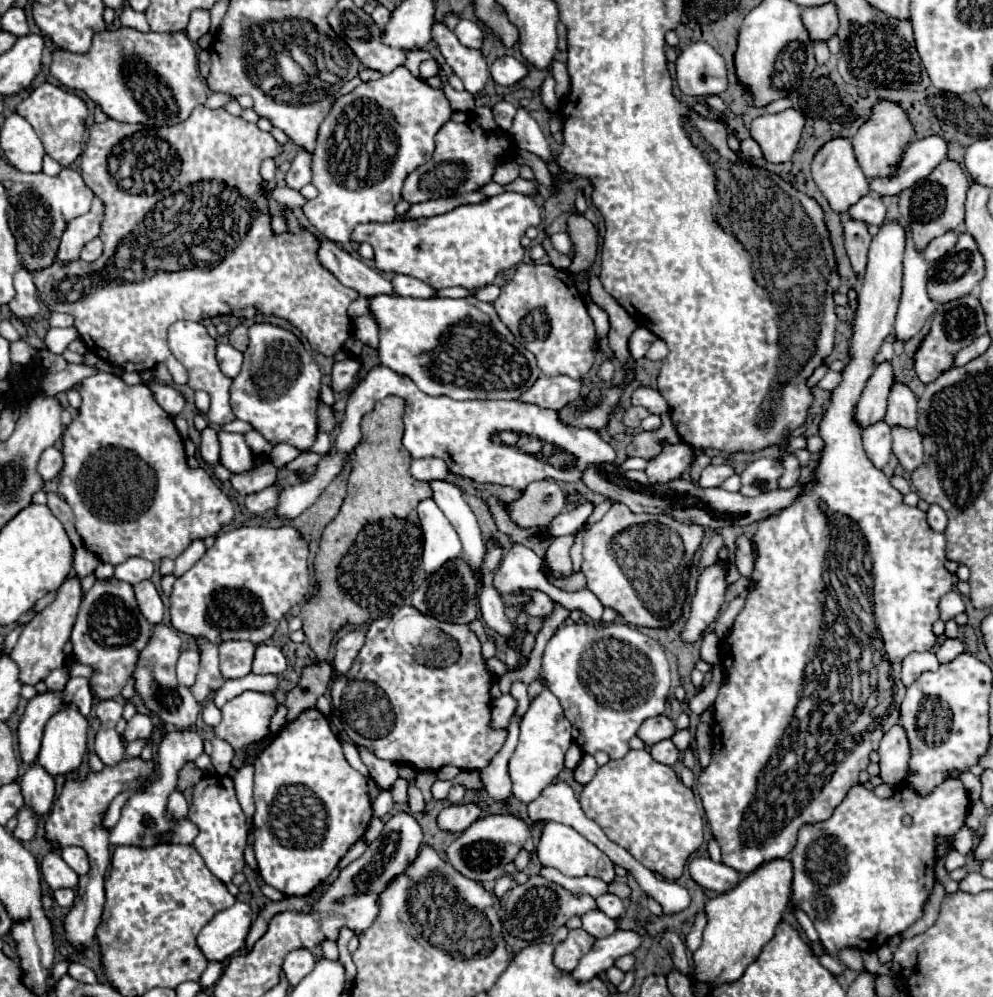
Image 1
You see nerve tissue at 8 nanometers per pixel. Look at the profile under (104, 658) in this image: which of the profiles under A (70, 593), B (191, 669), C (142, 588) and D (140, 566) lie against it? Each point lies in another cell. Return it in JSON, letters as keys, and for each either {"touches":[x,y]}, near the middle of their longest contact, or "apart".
{"A":{"touches":[75,618]},"B":"apart","C":{"touches":[139,607]},"D":{"touches":[123,580]}}

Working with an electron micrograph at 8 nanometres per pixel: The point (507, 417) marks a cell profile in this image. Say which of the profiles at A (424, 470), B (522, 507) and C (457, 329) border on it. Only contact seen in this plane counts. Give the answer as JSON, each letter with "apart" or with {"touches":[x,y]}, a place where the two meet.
{"A":{"touches":[435,457]},"B":{"touches":[537,480]},"C":{"touches":[441,395]}}

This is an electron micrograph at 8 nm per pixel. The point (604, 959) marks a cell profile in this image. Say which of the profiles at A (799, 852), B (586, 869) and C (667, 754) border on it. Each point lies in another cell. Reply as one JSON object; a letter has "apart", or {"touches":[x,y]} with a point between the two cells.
{"A":"apart","B":"apart","C":"apart"}

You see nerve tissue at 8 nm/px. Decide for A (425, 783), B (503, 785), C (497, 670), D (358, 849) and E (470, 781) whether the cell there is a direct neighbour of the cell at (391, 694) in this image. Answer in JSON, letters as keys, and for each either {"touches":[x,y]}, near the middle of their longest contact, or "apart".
{"A":{"touches":[427,769]},"B":{"touches":[497,752]},"C":{"touches":[488,669]},"D":"apart","E":{"touches":[469,770]}}

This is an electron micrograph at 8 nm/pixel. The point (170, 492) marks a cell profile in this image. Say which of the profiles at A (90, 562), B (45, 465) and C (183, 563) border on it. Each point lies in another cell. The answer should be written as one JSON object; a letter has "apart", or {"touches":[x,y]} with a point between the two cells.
{"A":{"touches":[92,552]},"B":{"touches":[63,463]},"C":{"touches":[187,546]}}

